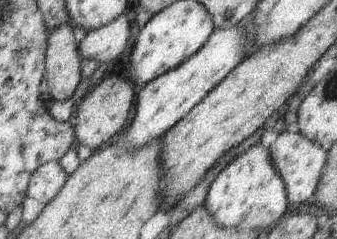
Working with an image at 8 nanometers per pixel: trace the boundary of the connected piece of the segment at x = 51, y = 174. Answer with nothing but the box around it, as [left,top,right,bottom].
[26,161,69,205]

